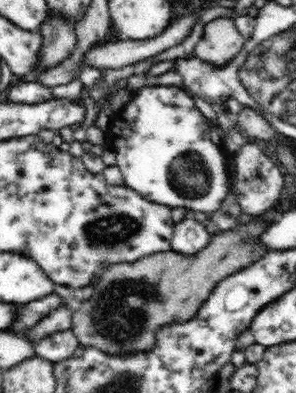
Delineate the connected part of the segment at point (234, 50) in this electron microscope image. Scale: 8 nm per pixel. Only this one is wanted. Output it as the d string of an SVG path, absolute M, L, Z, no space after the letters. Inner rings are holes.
M220 17L205 24L202 38L195 45L194 55L214 66L227 65L242 51L246 39L239 33L234 21Z

